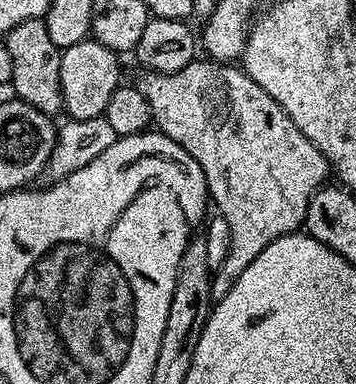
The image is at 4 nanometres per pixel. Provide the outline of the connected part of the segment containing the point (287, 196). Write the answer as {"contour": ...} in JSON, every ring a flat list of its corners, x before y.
{"contour":[[194,59,183,71,174,73,140,74,142,77,135,81,137,90,147,99,153,116,152,124,166,137,171,138,199,167,205,176,205,188,210,202,217,204,216,212,227,219,227,227,231,231,231,248,227,251,227,259,211,273,211,295,218,302,235,287,235,279,247,271,255,255,267,247,267,243,275,243,288,233,298,232,304,226,307,215,307,203,311,203,311,195,330,180,331,170,329,160,295,127,295,123,251,79,244,69,233,63,222,63,212,59]]}

